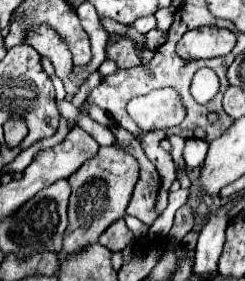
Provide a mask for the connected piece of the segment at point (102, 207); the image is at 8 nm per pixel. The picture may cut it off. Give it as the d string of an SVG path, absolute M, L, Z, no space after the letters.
M110 146L100 148L98 156L84 162L70 178L72 186L70 206L68 206L68 228L64 232L64 250L58 254L64 260L68 254L82 250L86 244L98 242L100 234L118 218L126 214L126 206L130 202L134 184L138 182L138 162L126 150Z

